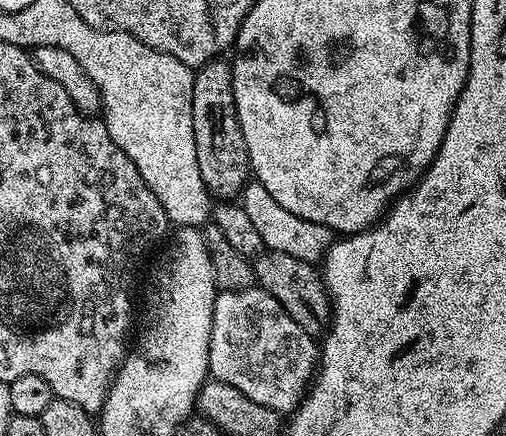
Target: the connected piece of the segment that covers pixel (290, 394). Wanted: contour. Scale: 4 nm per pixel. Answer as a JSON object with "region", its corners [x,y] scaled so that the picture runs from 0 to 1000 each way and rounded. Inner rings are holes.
{"region":[[[502,654],[431,670],[421,697],[411,823],[423,872],[455,878],[488,915],[567,952],[609,901],[632,830],[632,803],[625,775],[599,759],[540,677]]]}

